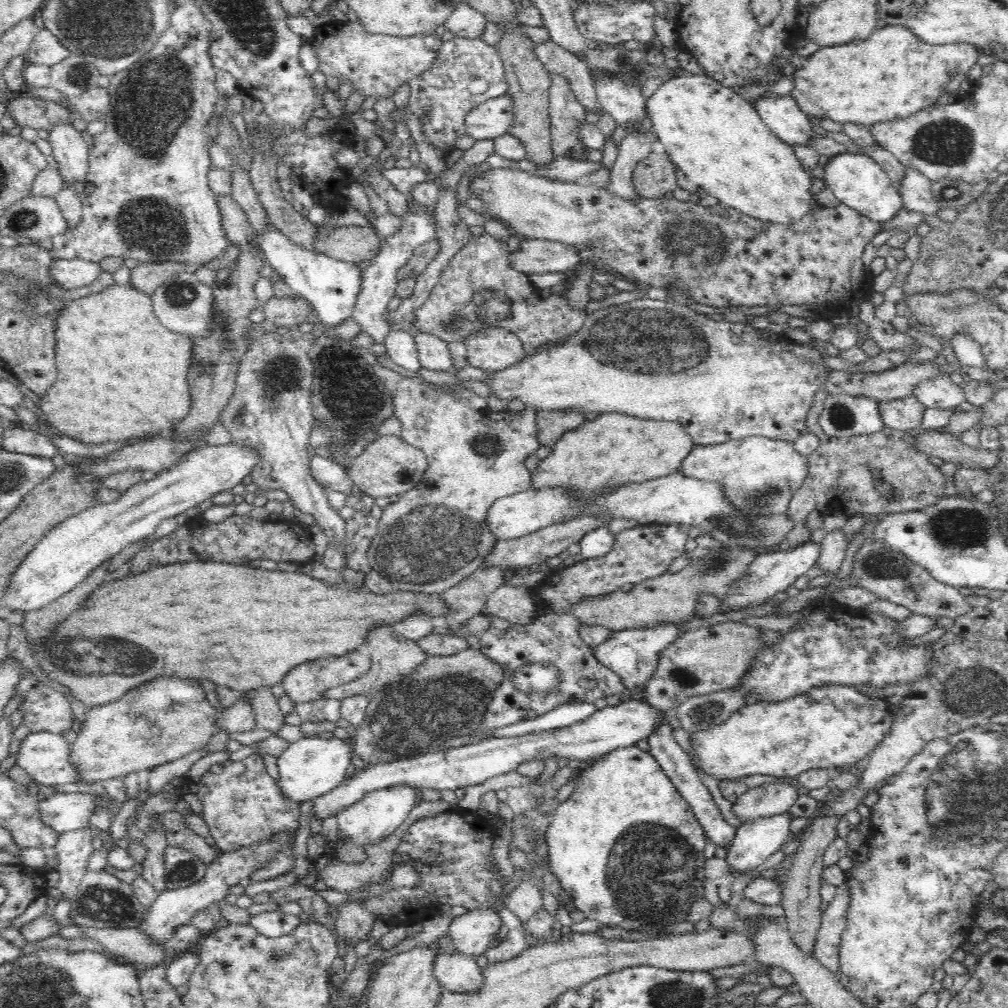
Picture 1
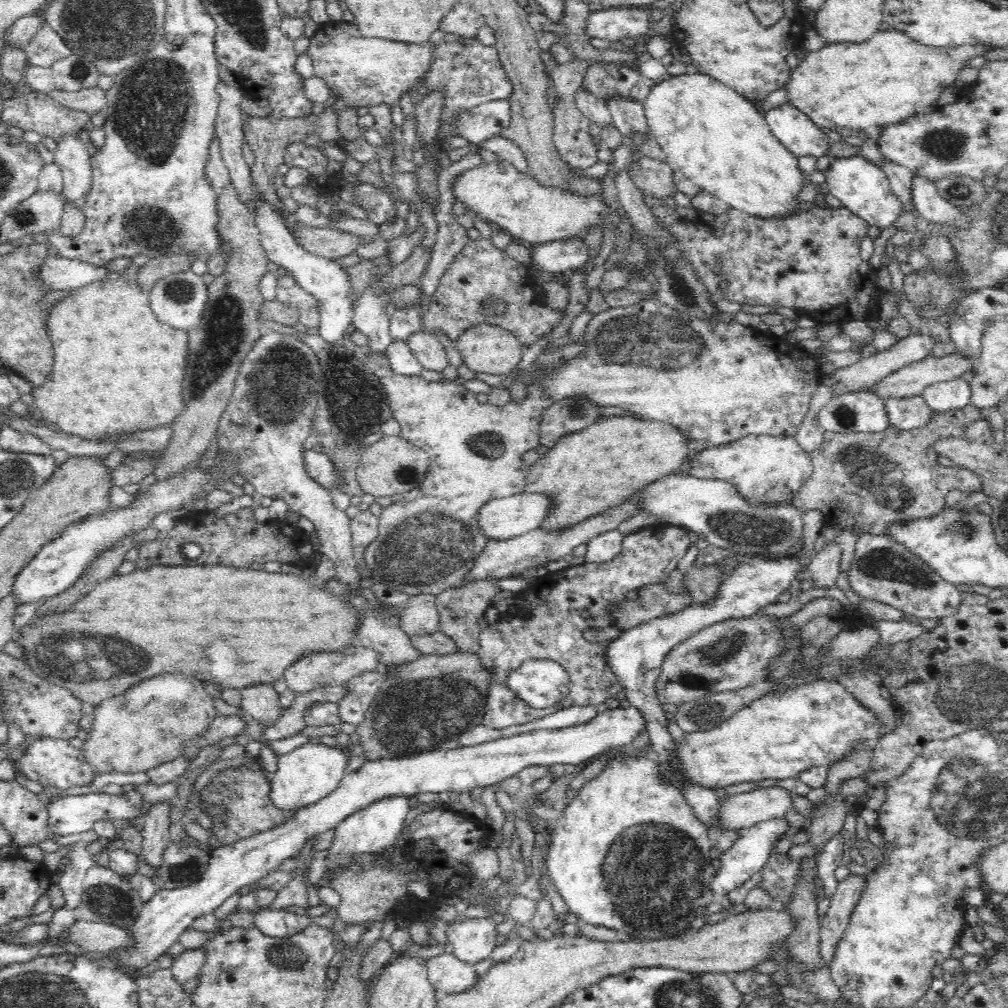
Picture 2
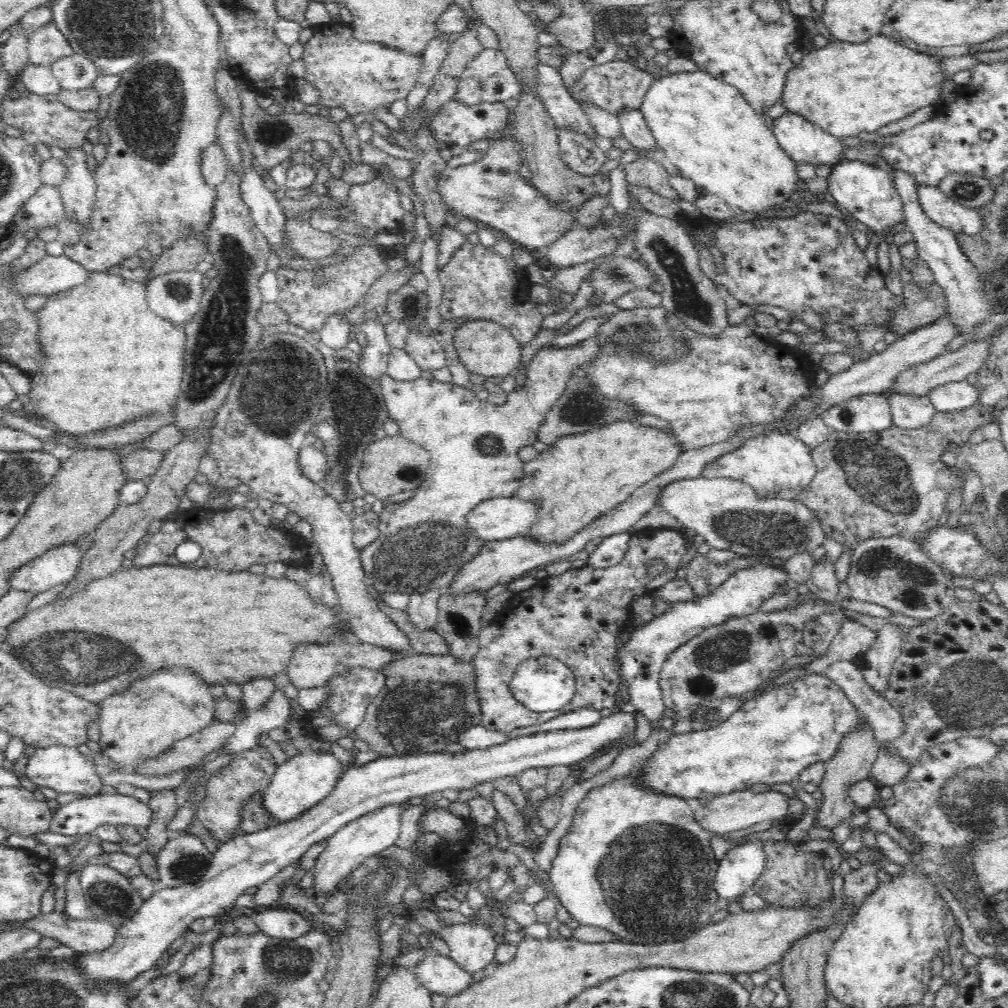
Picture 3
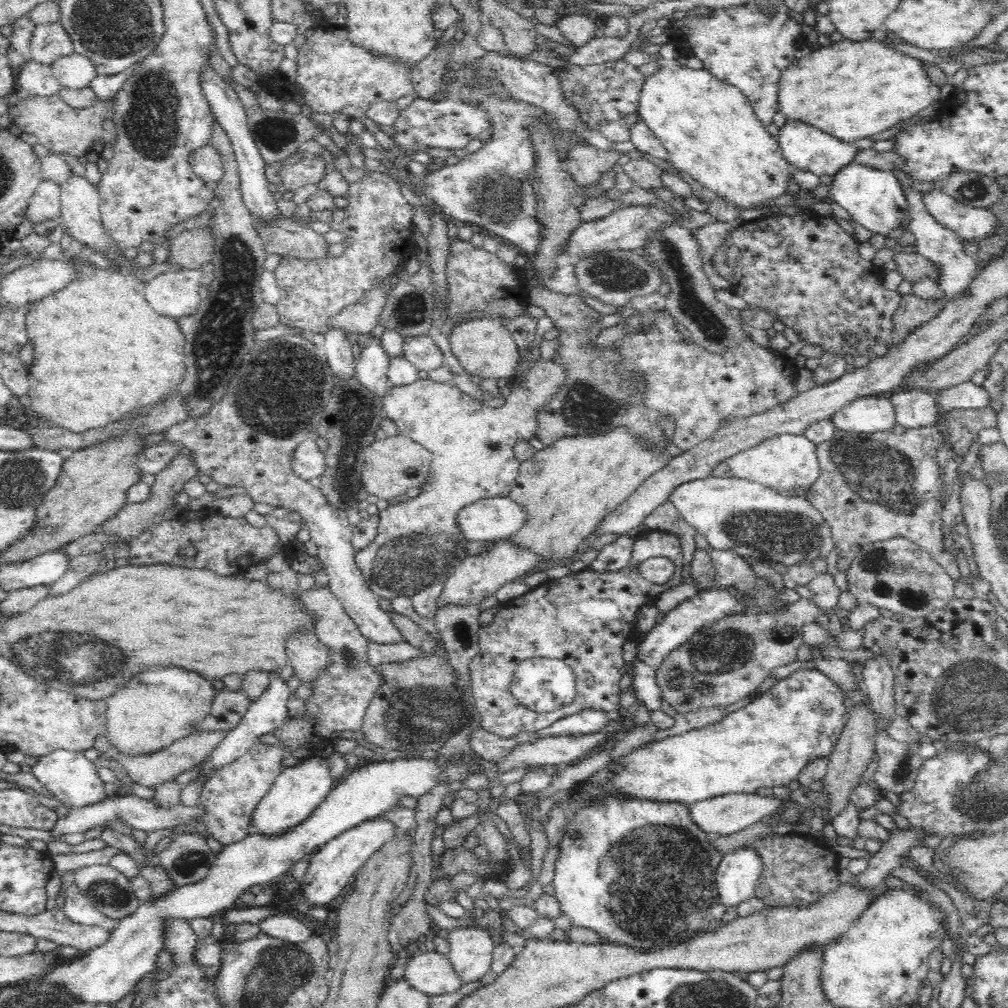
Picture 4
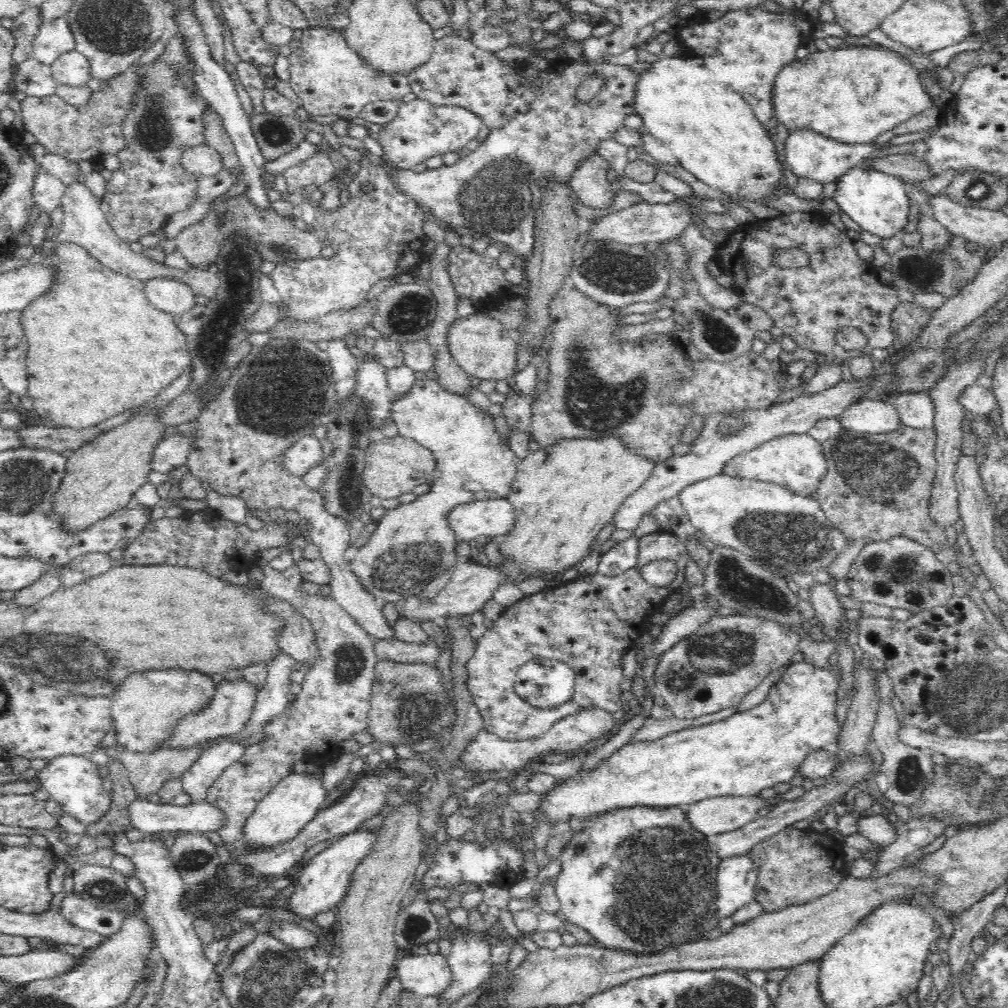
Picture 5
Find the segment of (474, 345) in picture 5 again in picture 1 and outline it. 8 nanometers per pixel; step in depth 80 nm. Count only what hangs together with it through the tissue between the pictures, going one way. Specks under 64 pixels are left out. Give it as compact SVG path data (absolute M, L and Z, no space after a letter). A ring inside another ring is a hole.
M481 328L469 334L463 342L467 363L489 373L516 366L527 356L522 341L504 328Z

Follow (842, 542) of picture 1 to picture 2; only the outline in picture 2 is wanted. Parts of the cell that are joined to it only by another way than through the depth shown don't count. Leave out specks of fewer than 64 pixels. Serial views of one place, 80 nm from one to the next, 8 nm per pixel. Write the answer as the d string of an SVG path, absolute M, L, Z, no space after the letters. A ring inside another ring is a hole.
M827 542L824 548L812 558L808 568L811 572L813 588L834 588L840 576L841 548L838 544Z

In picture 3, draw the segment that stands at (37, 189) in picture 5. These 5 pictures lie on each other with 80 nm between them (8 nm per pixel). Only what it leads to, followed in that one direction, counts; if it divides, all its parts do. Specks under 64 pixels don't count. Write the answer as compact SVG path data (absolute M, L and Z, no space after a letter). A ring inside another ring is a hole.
M43 185L20 208L10 230L25 233L30 229L57 227L64 217L64 204L59 188Z

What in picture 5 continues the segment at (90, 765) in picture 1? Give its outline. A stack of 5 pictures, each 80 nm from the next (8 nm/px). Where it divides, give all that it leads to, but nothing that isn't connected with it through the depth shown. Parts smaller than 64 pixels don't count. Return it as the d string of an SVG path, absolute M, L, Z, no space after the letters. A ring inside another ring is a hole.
M152 670L128 676L111 696L117 744L134 753L152 751L185 714L199 711L212 700L216 686L208 674L198 670Z

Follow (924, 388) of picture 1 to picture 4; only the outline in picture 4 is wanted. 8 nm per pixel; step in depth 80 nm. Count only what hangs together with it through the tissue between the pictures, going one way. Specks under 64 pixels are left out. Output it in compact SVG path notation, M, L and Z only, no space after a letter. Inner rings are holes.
M970 380L938 391L936 404L942 403L948 409L982 410L988 408L992 402L990 393Z

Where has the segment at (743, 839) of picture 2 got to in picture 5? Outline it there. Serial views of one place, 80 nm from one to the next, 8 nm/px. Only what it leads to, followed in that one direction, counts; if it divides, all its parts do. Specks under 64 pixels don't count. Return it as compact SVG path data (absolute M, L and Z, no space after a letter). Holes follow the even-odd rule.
M749 854L721 859L716 879L718 920L730 918L755 900L756 881L757 870Z

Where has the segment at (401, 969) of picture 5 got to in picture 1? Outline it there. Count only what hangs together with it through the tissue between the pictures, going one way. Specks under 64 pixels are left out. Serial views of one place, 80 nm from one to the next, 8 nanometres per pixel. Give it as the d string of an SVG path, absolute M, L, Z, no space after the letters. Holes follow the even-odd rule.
M440 950L433 960L433 977L443 990L453 993L477 991L483 983L483 970L475 958Z

